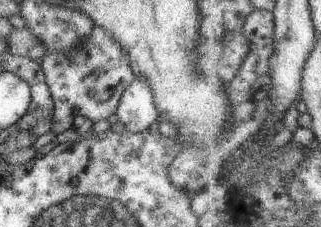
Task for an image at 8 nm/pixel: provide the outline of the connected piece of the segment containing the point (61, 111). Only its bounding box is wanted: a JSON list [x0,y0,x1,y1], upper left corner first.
[38,25,133,133]

